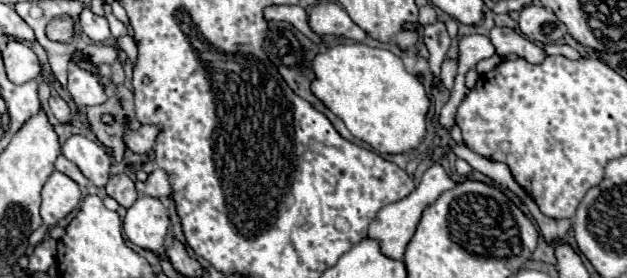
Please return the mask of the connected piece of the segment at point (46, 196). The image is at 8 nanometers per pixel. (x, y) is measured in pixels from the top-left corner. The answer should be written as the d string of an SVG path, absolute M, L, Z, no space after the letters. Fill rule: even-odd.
M54 171L46 181L41 192L40 215L42 225L28 237L28 242L35 246L42 242L48 229L64 219L80 201L80 187L68 175Z

